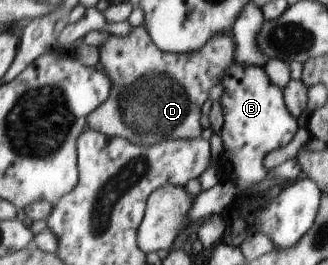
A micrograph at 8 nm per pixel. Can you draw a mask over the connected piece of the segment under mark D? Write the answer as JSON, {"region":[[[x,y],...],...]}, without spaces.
{"region":[[[143,23],[138,26],[129,27],[129,33],[127,35],[115,35],[109,34],[106,41],[98,47],[99,49],[99,61],[103,65],[105,75],[108,75],[109,79],[113,79],[113,95],[108,95],[107,101],[98,107],[88,117],[88,128],[95,129],[95,131],[101,131],[107,136],[123,137],[123,139],[131,140],[132,143],[139,143],[140,145],[153,145],[153,143],[159,143],[160,141],[169,141],[169,139],[191,139],[191,137],[200,137],[201,127],[199,127],[199,107],[201,103],[207,99],[209,95],[209,89],[223,77],[225,71],[231,65],[231,59],[235,58],[236,53],[236,41],[229,33],[221,33],[212,37],[211,41],[207,45],[201,47],[200,50],[193,51],[193,53],[181,53],[172,54],[169,52],[163,52],[156,44],[152,42],[152,38],[148,35],[148,31],[143,27]]]}

